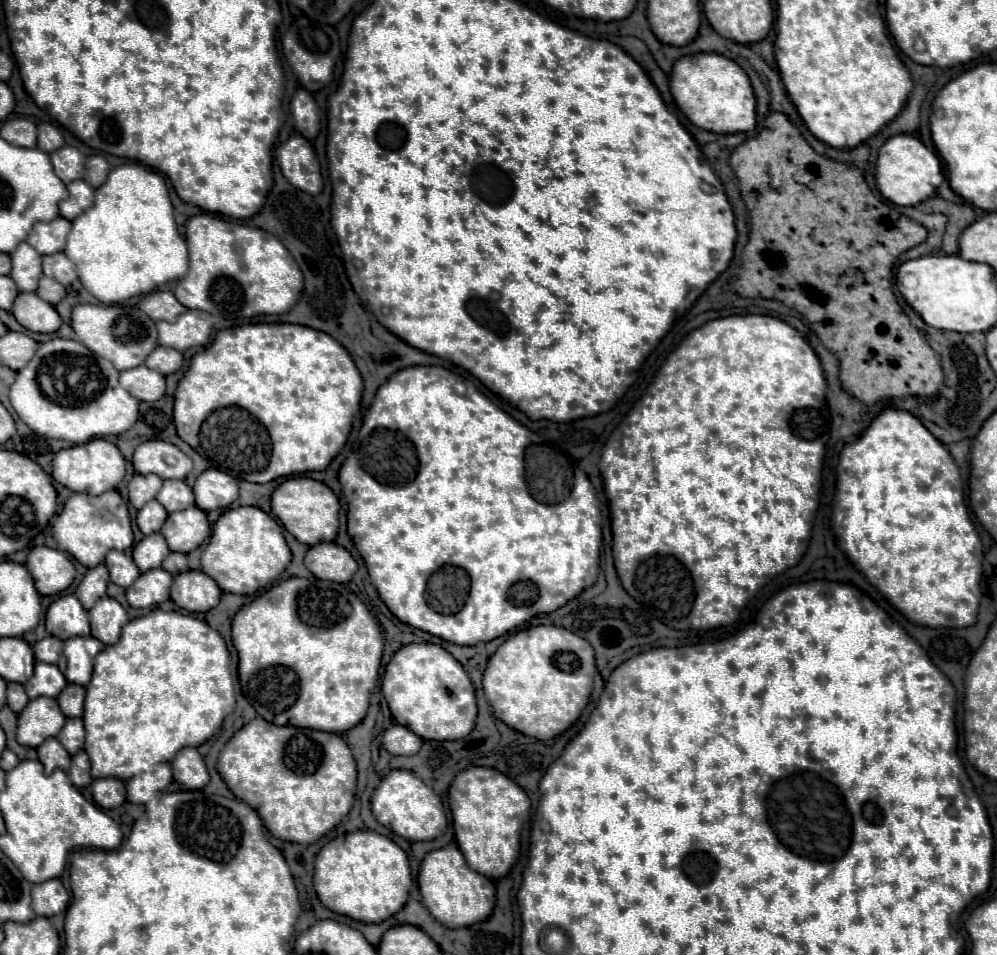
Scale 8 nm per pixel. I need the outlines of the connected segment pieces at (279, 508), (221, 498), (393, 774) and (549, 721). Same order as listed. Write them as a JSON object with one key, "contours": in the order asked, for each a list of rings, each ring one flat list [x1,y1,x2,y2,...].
{"contours":[[[308,477,288,479,272,493,272,513,282,521,288,533,292,533,300,543,308,547,322,541,336,539,338,509,340,509,340,503,338,503,338,497,332,493,332,489]],[[206,469,194,485,196,507,202,511,226,509,238,499,238,481,224,471]],[[396,769,390,771,372,795,372,815,392,833,408,839,408,841,432,841,438,839,446,831,446,815,440,797,412,771]],[[538,625,518,631,496,649,488,659,482,685,496,719,528,737,546,741,562,735,580,717,592,691,594,673,594,649,586,639,564,627]]]}

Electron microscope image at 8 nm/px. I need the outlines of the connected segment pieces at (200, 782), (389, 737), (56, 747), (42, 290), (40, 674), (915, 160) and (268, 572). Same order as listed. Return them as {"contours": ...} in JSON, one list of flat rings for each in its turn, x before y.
{"contours":[[[194,747,182,749,172,761,174,779,186,789,202,789,208,785,208,771,202,755]],[[392,725,382,735,382,747,392,755,414,755,422,747,422,739,418,739,408,727]],[[46,739,38,749,38,759,44,765,44,773,50,775,54,769,68,771,70,769,70,755,68,751,60,745,58,739]],[[42,277,42,279,40,279,40,287,38,287,36,293,38,293,46,303,56,305,56,303,60,303,60,299,66,295,66,289,64,289,56,279]],[[36,663,34,667,34,675,26,681,26,693,30,699,36,697,52,697,56,699,58,693,62,691,62,687,66,687,68,681,64,679,64,675,60,673,60,669,56,665,48,665,48,663]],[[896,135,880,147,876,163,876,185,880,193,894,205,906,207,922,203,936,195,936,189,942,181,944,175,940,169,940,159,936,157,936,153,928,151,920,139,912,135]],[[238,507,220,515,214,523,208,547,202,553,202,571,210,575,224,593,254,595,270,585,290,563,290,549,280,525,258,507]]]}

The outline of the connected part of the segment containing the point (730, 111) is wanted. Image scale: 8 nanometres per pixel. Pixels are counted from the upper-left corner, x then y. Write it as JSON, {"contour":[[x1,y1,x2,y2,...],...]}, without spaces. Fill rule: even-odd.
{"contour":[[696,53,674,63,670,91,682,113,700,129,712,133,746,133,756,127,756,99,748,75,718,53]]}

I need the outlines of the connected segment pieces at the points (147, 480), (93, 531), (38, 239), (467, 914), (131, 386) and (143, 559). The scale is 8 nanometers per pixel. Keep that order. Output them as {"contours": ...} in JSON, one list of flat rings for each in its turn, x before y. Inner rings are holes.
{"contours":[[[134,475,132,481,128,483,128,499,134,509,140,509,146,505,150,499,156,497,156,493,162,487,162,479,158,475]],[[106,491,98,497,86,493,70,495,64,503,62,513,52,519,52,533,58,543,58,549,68,551,76,561,86,567,100,565,110,549,128,551,134,543,128,507,118,491]],[[56,217,50,223,36,223,26,243,30,243,40,255,50,255,64,251,66,235,70,231,70,221]],[[450,843,442,849,434,849,422,859,418,887,422,903,432,913,432,917,450,929,470,927,482,919,488,919,496,901,494,883,466,865,464,855,458,851,456,843]],[[146,365,122,371,120,383,138,401,158,401,166,391,164,375,158,371,150,371]],[[154,533,154,535,148,535,144,537,136,547,134,547,134,553,132,553,132,559,134,563,138,565,140,573,144,571,150,571,150,569,156,569,162,565,164,557,170,553,170,549,166,547,166,541,162,539,160,533]]]}

